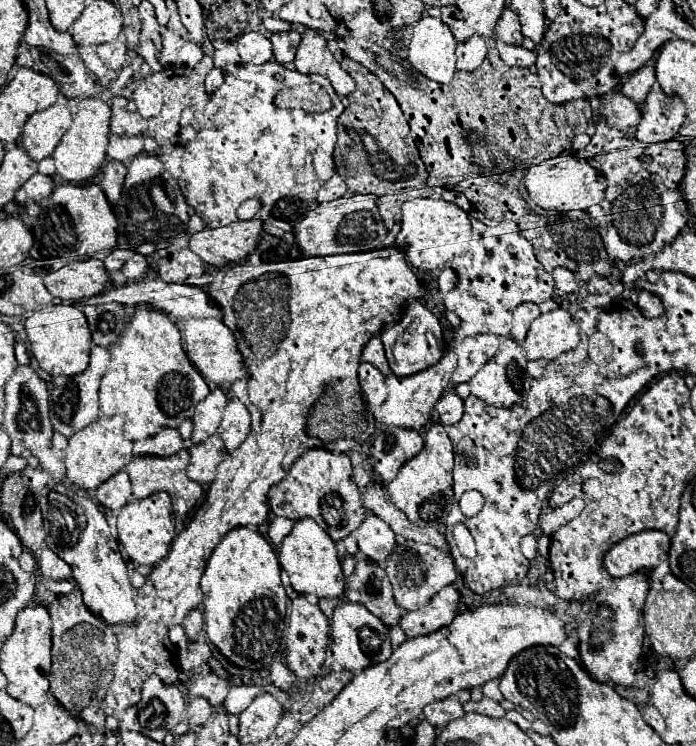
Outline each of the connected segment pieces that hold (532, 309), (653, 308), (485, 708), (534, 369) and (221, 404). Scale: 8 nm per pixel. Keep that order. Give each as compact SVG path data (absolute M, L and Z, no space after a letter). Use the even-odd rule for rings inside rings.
M521 304L515 314L513 314L513 338L517 342L523 342L527 336L527 330L531 326L531 322L539 316L539 306L537 304Z
M643 290L643 292L639 294L637 304L639 304L641 312L647 314L649 318L653 318L653 316L661 316L661 314L663 314L663 304L661 304L661 300L659 300L653 292Z
M479 700L479 702L463 702L461 704L465 712L475 712L475 714L483 714L483 716L491 716L491 718L503 718L503 708L499 704L495 704L493 700Z
M531 360L531 362L527 362L527 372L529 372L529 376L539 378L539 376L545 374L547 366L549 366L547 360Z
M213 388L205 400L195 406L195 414L191 418L193 422L193 442L205 442L211 434L215 434L215 428L221 418L221 410L227 406L227 398L221 390Z

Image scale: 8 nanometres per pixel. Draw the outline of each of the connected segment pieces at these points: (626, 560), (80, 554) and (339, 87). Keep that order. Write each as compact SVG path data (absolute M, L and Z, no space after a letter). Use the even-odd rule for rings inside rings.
M645 530L627 536L611 546L605 556L605 568L611 578L623 578L639 570L653 570L669 556L671 538L659 530Z
M51 490L51 494L53 502L41 502L41 514L47 522L45 546L71 566L73 580L79 584L89 610L109 624L135 622L137 610L131 600L129 570L103 512L83 494L63 494L61 490Z
M303 30L303 38L293 60L293 68L303 74L325 76L333 84L335 92L341 96L349 96L355 90L355 80L335 62L325 38L317 30Z

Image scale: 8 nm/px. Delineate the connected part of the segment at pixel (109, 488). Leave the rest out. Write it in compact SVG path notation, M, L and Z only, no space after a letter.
M119 472L111 476L103 486L97 488L97 500L105 508L119 512L129 500L131 500L131 480L127 478L127 472Z

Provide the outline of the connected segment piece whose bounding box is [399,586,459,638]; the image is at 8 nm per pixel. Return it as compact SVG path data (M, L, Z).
M445 586L427 602L427 606L421 606L419 610L411 610L405 616L401 616L399 626L405 630L409 638L435 632L451 624L457 602L459 602L459 590L455 586Z

